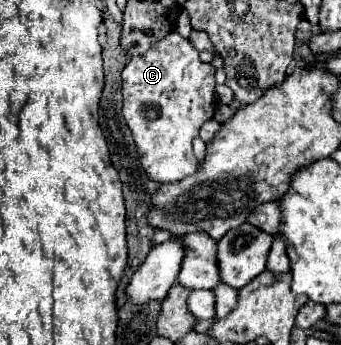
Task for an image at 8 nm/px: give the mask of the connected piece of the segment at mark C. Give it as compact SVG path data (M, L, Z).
M177 31L169 33L163 41L155 43L149 53L131 57L121 75L121 95L123 95L123 117L133 133L137 157L143 171L157 183L175 183L197 171L195 153L191 141L199 135L199 127L215 113L215 69L201 63L199 51L183 39Z

